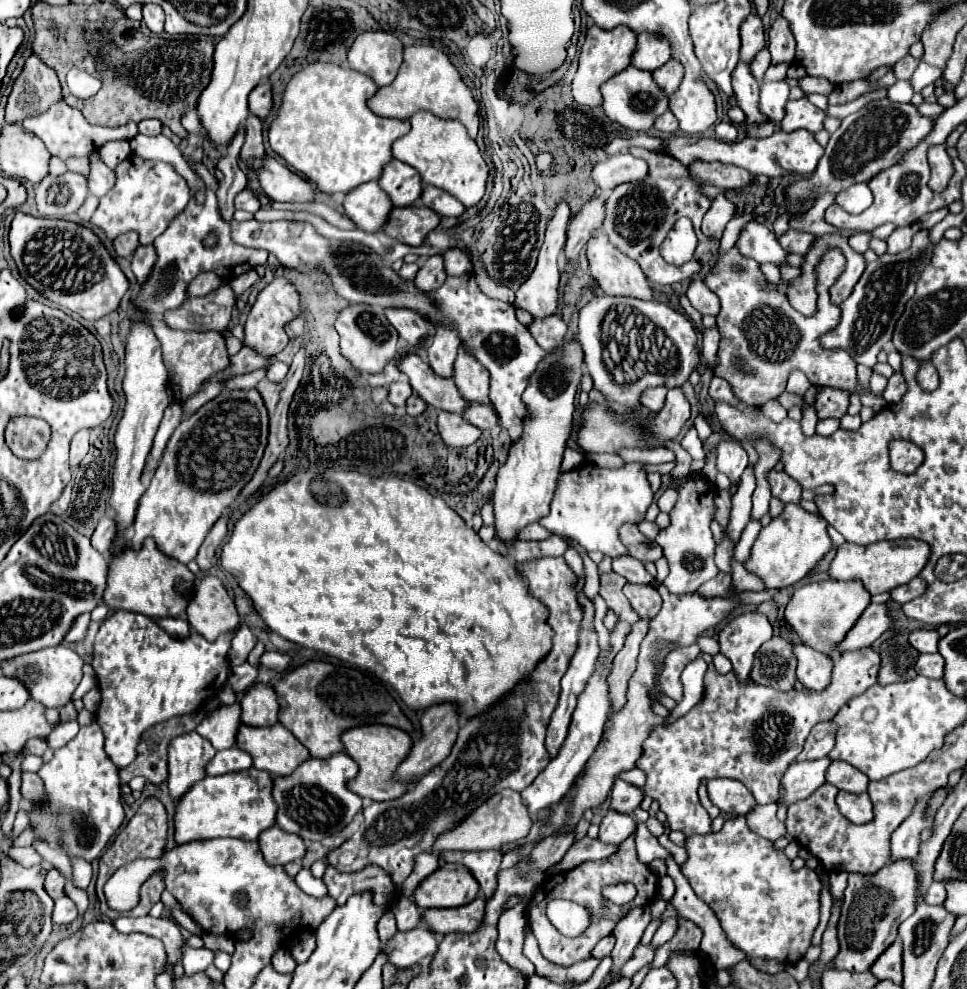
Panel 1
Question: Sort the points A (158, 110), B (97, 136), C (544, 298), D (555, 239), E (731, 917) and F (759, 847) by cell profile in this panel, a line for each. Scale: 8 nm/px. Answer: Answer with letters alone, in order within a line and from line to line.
A
B
C D
E F

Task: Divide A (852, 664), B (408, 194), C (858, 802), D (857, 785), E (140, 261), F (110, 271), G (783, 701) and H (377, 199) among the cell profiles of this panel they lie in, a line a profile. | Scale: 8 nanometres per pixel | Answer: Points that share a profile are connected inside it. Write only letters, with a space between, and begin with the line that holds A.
A G
B
C
D
E
F
H

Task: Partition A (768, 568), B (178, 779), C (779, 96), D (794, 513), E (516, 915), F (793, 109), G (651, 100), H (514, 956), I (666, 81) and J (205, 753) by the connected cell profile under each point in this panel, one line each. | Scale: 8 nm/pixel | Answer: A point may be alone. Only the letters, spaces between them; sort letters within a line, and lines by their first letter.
A D
B J
C
E H
F
G
I

